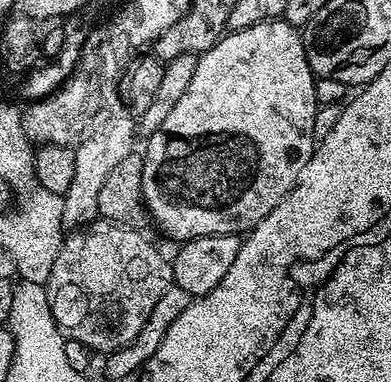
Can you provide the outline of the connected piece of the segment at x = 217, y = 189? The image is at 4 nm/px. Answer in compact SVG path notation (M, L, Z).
M284 19L264 21L255 27L226 32L221 40L214 43L213 48L200 54L197 58L195 75L191 75L191 84L187 86L187 91L183 91L183 99L179 99L179 103L175 103L175 107L171 110L171 115L163 119L163 127L159 127L159 131L148 134L146 141L149 142L146 143L145 149L143 148L145 162L141 184L142 200L148 214L155 217L162 231L171 240L177 241L176 243L184 243L203 235L224 233L245 235L275 207L279 207L281 200L297 186L299 175L303 175L303 167L307 167L307 159L311 159L313 154L315 115L319 108L315 95L316 86L317 78L313 76L311 67L307 63L301 33L295 27L288 25Z

